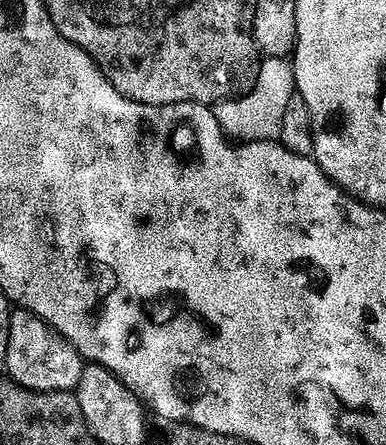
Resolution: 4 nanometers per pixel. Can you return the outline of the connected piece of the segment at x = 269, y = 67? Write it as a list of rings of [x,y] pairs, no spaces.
[[[283,57],[263,58],[255,70],[254,80],[247,91],[227,101],[217,101],[211,106],[212,114],[220,125],[221,134],[236,143],[271,141],[279,138],[282,111],[286,109],[286,103],[290,103],[295,87],[296,80],[292,74],[291,60]]]

